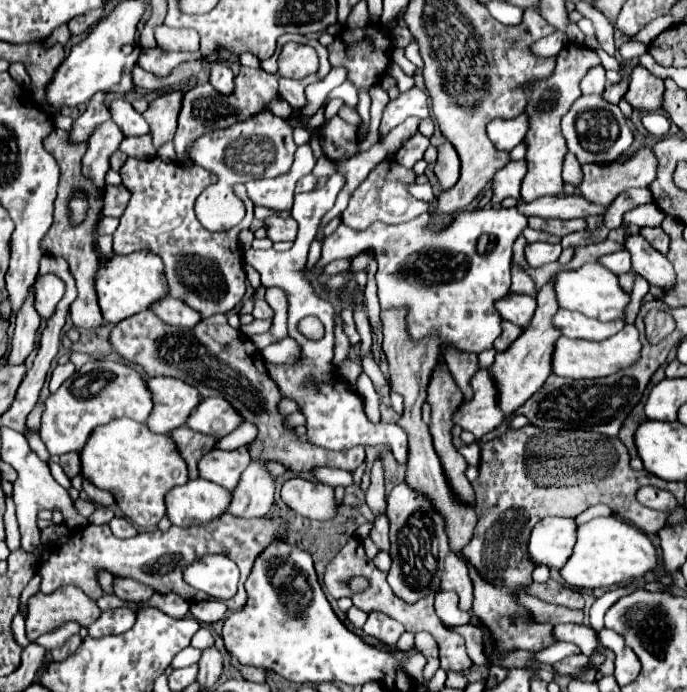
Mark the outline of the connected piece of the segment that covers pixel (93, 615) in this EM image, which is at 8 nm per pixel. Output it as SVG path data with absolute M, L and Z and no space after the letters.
M61 586L51 594L37 592L29 598L27 638L35 642L41 634L55 630L59 624L75 620L83 628L89 628L101 616L95 600L87 598L75 586Z

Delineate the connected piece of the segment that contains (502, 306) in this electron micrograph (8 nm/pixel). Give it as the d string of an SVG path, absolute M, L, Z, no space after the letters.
M509 292L507 296L503 296L495 302L495 308L505 320L509 320L517 326L527 326L529 318L533 316L533 310L535 310L535 298L529 294Z

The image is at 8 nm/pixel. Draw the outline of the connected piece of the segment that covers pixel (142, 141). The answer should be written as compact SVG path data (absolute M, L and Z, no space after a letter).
M149 134L147 136L124 138L119 146L119 150L127 154L128 157L135 158L149 158L149 156L153 158L157 154L153 150L153 144L151 144Z

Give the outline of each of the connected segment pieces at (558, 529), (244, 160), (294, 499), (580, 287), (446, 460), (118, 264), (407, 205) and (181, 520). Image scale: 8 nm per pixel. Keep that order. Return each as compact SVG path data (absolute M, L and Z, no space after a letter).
M543 518L531 532L529 560L535 566L565 566L573 550L575 530L573 518Z
M261 110L225 130L215 130L213 134L203 134L189 150L197 166L213 170L217 178L229 186L245 184L259 178L277 178L289 172L293 164L293 154L297 144L293 142L293 128L285 118L275 116L271 110Z
M291 478L281 488L283 502L297 514L311 520L333 520L337 516L335 490L307 478Z
M583 264L577 270L561 270L553 276L553 288L557 294L557 302L561 308L567 310L577 310L589 318L597 318L603 322L615 320L615 318L623 318L623 310L629 302L629 294L625 294L619 288L617 276L603 268L601 264Z
M441 360L433 374L431 374L431 380L429 380L429 386L427 386L427 402L431 406L431 436L433 436L433 446L441 458L441 464L445 464L445 470L449 474L449 480L453 480L453 486L457 490L457 494L461 494L465 498L465 502L475 502L475 496L473 496L473 488L469 484L469 480L465 478L465 468L467 468L467 462L463 460L461 454L457 454L453 442L451 442L451 428L453 428L453 422L449 422L449 418L453 416L453 410L457 410L457 406L463 402L463 392L461 388L457 386L457 382L453 380L447 364Z
M137 250L131 254L111 254L105 262L99 264L95 276L95 292L105 322L117 324L127 316L147 310L147 306L165 296L163 262L151 250Z
M385 158L369 176L367 180L353 192L349 206L343 212L343 223L348 227L363 231L367 226L371 226L373 222L385 222L385 224L401 224L401 222L409 222L413 218L417 218L419 214L429 210L429 204L413 198L407 192L407 184L411 184L415 180L415 172L413 170L405 170L403 166L397 166L391 158Z
M197 478L169 490L165 496L165 506L171 524L189 528L193 524L205 524L221 516L229 506L229 490L209 480Z

